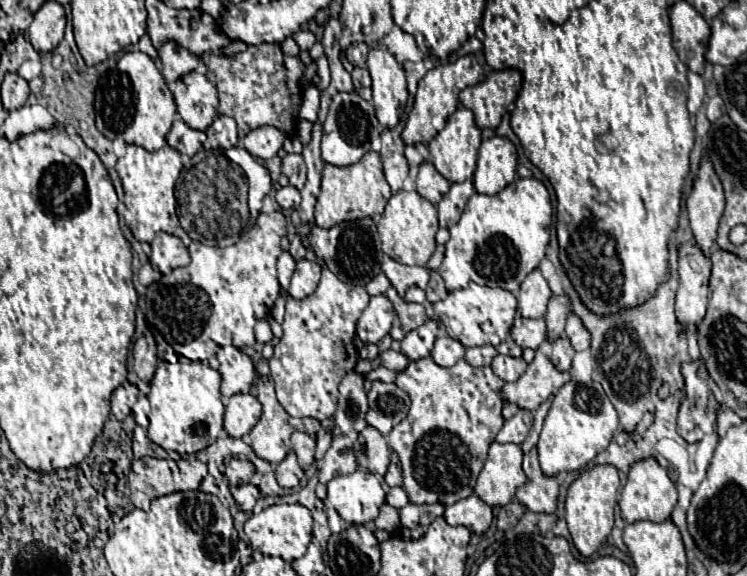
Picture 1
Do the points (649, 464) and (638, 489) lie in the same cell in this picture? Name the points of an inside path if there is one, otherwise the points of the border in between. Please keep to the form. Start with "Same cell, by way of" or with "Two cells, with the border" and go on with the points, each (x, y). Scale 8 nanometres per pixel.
Same cell, by way of (640, 473)

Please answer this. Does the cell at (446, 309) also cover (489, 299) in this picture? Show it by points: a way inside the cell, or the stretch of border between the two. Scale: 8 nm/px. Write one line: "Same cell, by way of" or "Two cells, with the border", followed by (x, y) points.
Same cell, by way of (450, 310), (482, 317)

